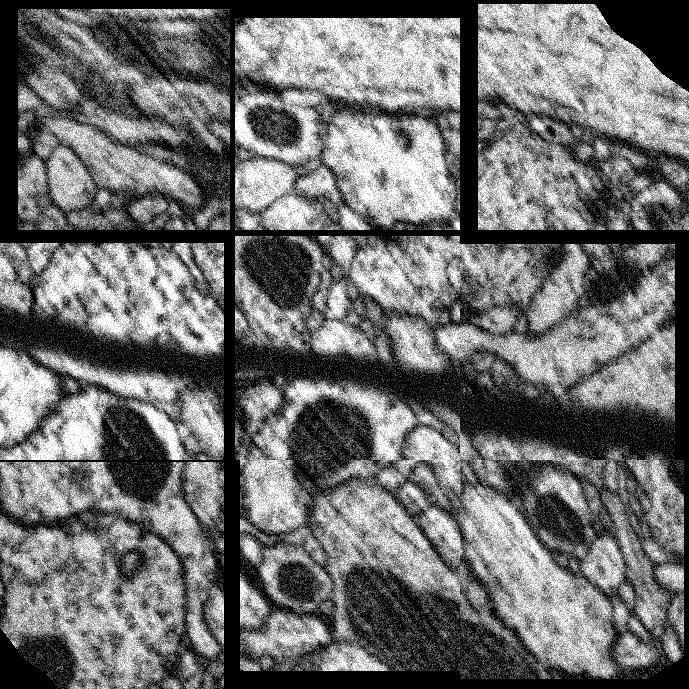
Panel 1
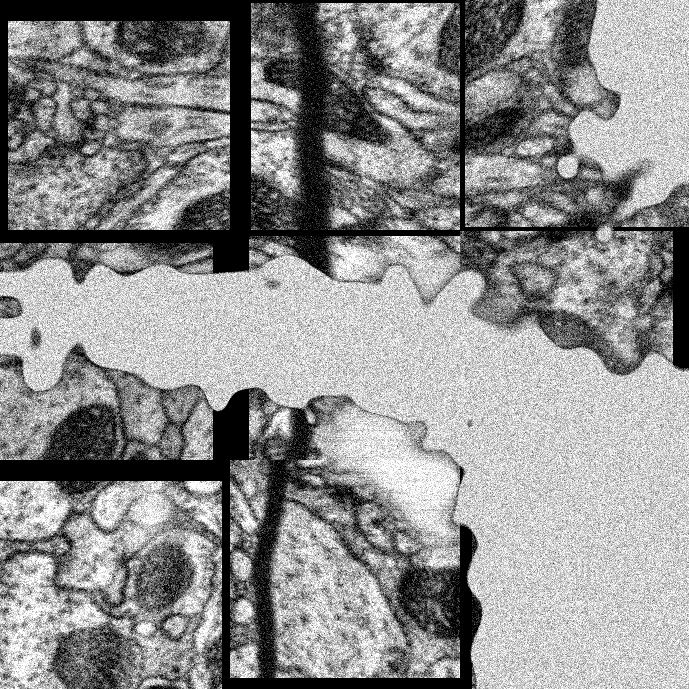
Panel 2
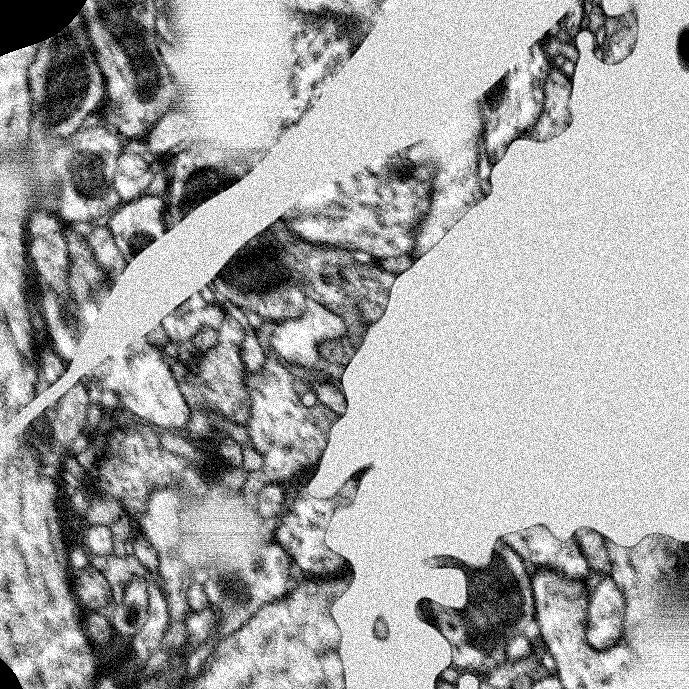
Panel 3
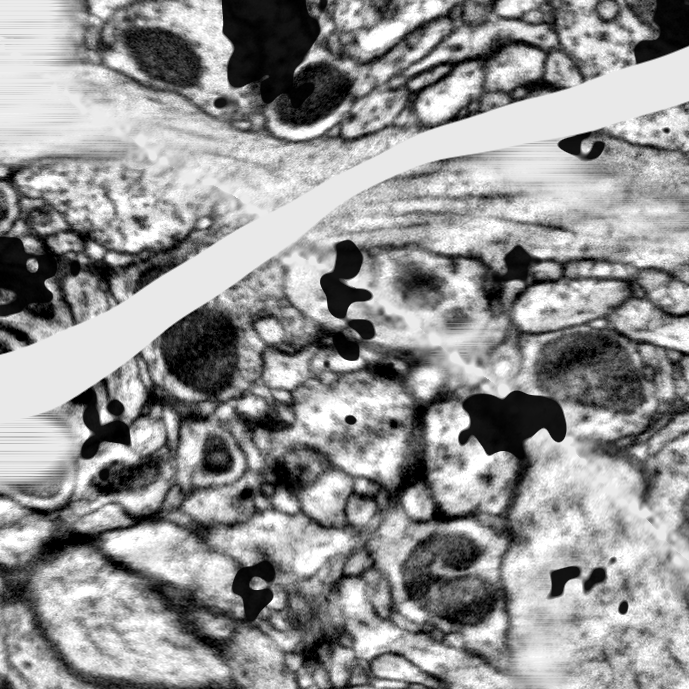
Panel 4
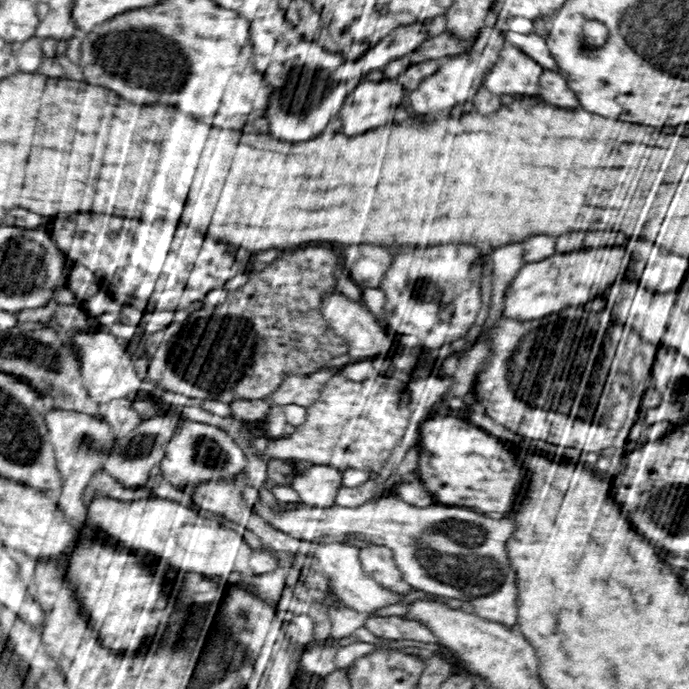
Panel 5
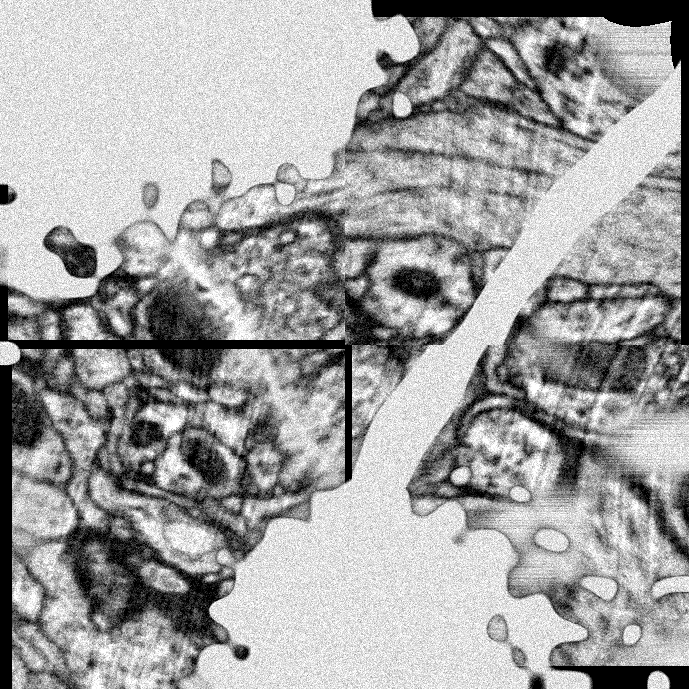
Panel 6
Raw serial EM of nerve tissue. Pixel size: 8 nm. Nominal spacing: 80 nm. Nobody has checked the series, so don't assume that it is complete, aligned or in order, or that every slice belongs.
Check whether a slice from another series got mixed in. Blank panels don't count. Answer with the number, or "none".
2

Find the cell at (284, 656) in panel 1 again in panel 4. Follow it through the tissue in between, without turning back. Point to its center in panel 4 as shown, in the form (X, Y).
(560, 72)

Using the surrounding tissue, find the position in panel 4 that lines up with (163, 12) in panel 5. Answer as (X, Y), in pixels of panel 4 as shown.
(182, 11)

